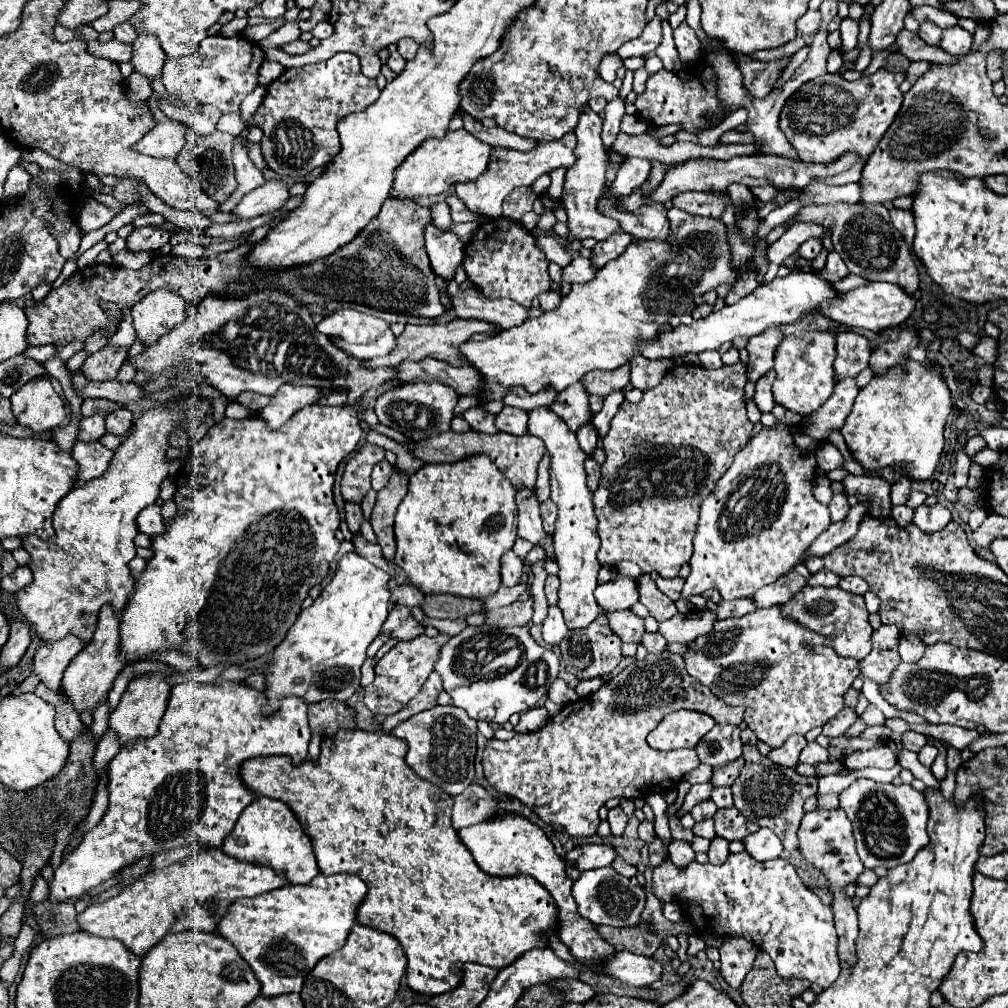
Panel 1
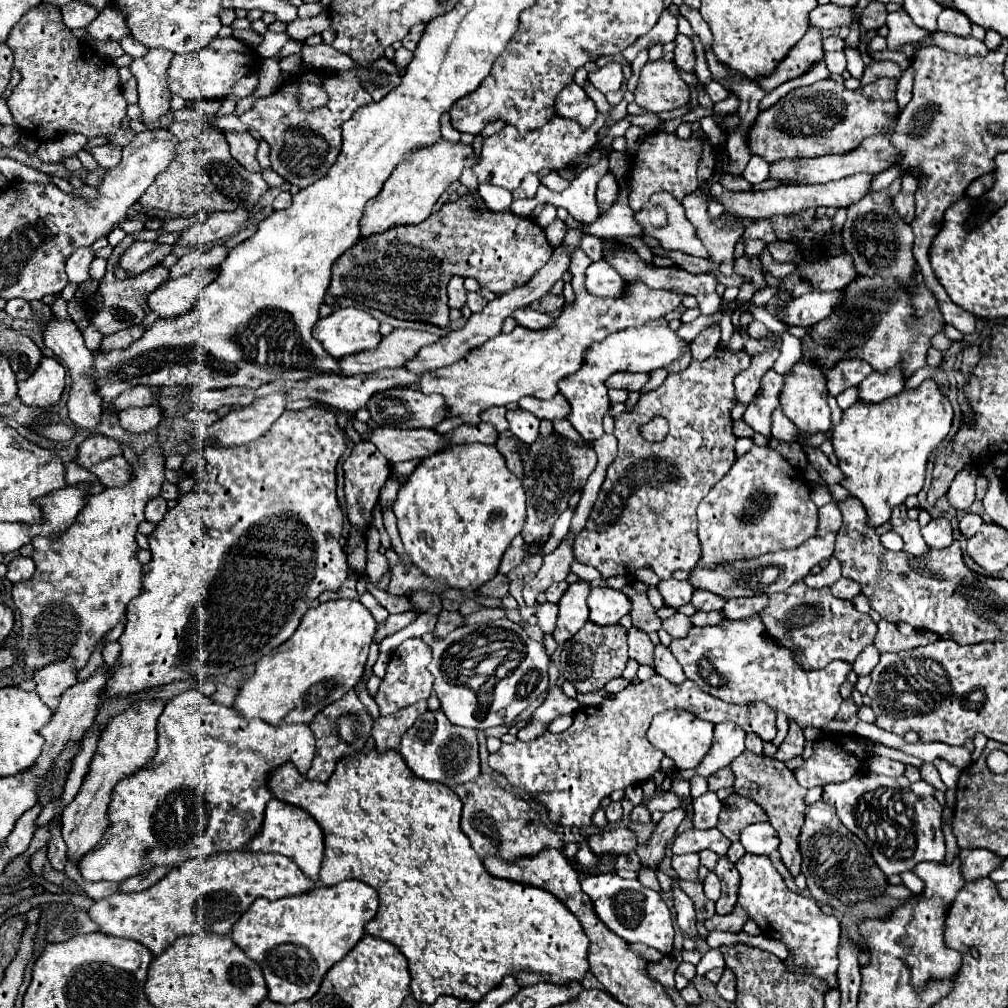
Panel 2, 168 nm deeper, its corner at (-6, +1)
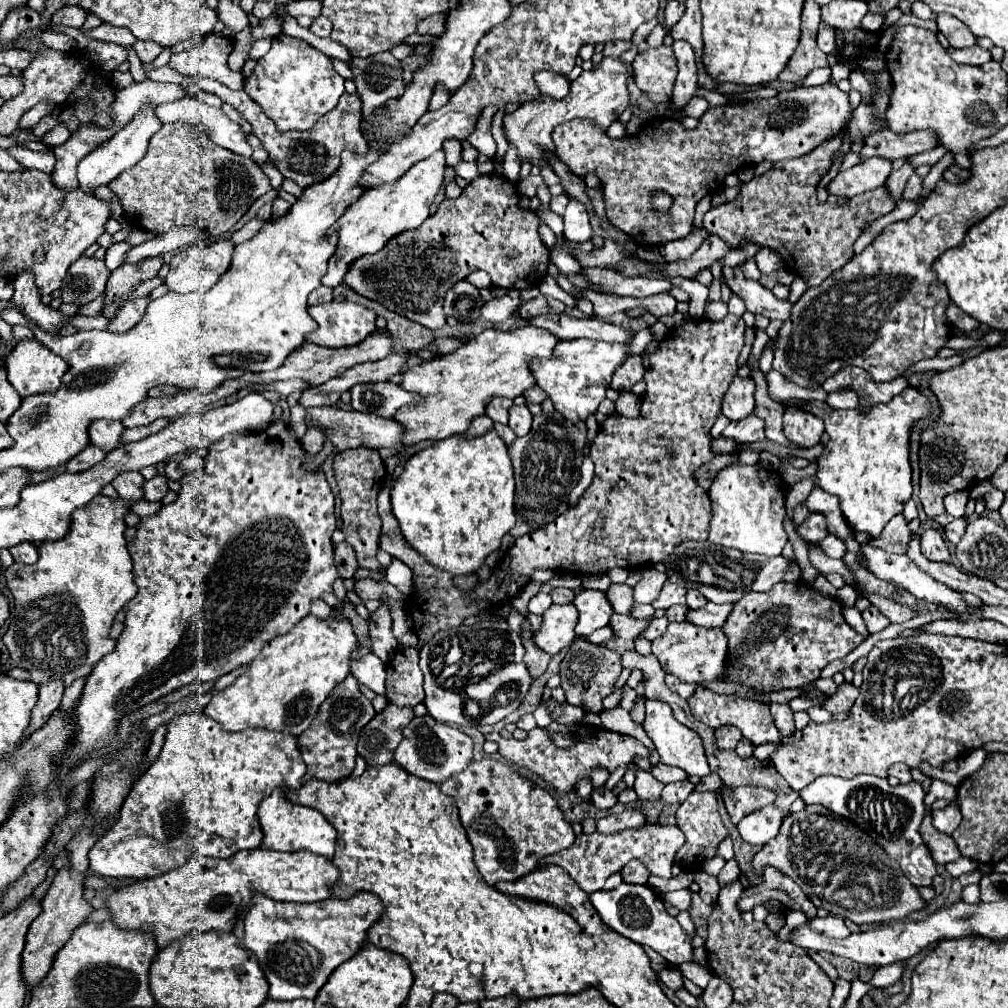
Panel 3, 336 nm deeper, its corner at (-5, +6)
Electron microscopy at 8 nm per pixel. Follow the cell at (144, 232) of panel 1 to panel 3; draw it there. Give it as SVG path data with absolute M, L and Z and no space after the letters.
M158 256L158 258L144 258L142 262L136 262L136 264L122 264L108 278L106 300L104 302L110 304L114 298L132 292L142 280L154 278L162 264L164 264L162 256Z

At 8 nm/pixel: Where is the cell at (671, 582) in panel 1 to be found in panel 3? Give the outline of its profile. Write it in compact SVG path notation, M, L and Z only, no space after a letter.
M666 580L660 596L652 602L652 606L654 606L656 610L660 610L660 608L662 608L662 610L668 610L670 606L674 606L674 604L684 604L684 602L686 602L686 588L684 588L684 586L678 586L678 584L672 584L672 582Z

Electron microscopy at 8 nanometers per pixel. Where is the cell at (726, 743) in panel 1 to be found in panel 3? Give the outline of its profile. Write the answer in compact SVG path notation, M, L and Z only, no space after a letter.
M720 726L720 728L714 730L714 736L716 736L716 746L720 750L734 750L734 746L742 738L740 730L734 728L734 726Z

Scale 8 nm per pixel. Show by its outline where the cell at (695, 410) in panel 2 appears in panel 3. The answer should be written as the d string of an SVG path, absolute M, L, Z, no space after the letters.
M728 314L722 322L700 318L690 320L680 328L672 328L670 334L662 340L660 350L650 354L650 368L644 374L646 392L642 394L640 418L630 420L620 414L610 414L600 426L600 432L596 434L594 444L590 448L590 458L596 466L596 474L588 490L578 500L578 504L566 510L554 522L550 522L550 526L534 530L534 534L516 538L514 546L508 550L500 566L492 570L490 580L480 582L472 592L458 596L458 588L452 584L452 576L432 566L426 558L416 554L416 550L412 550L406 544L398 520L394 518L390 508L390 488L384 486L378 494L378 514L382 518L380 548L386 550L390 556L400 558L414 572L414 584L418 592L410 596L407 606L414 620L414 630L420 638L418 648L424 642L428 642L438 630L456 628L462 624L464 618L474 616L480 610L510 602L510 598L514 598L532 580L532 572L536 568L558 568L560 572L576 574L606 574L612 568L640 570L664 562L672 554L674 546L686 540L706 540L710 520L710 498L708 492L698 484L694 472L718 456L712 450L710 428L720 416L722 394L726 394L734 374L738 372L738 356L744 346L744 330L744 320L734 314Z

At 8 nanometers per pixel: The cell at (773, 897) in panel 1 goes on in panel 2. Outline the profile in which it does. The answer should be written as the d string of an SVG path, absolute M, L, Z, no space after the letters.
M745 853L737 861L737 871L741 875L737 903L749 911L751 919L759 925L765 937L783 941L789 947L791 955L785 961L785 965L791 971L815 973L819 979L827 979L831 987L836 987L839 967L838 947L841 938L839 919L823 915L813 899L787 891L779 873L765 855Z

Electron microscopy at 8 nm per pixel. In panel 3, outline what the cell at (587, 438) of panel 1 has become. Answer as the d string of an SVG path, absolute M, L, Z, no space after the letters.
M634 334L626 342L610 344L610 342L594 342L588 338L578 340L562 340L554 348L554 358L550 360L534 360L532 374L538 382L538 386L552 398L554 408L572 424L584 422L588 416L592 416L600 402L606 399L606 390L612 378L612 372L626 362L628 348L634 340Z

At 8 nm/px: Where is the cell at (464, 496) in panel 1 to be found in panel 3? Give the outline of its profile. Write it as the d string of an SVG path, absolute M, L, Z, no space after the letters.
M496 430L472 440L450 436L434 446L428 446L406 460L404 472L392 488L392 510L400 522L404 540L436 568L456 574L474 574L486 558L500 548L502 536L516 522L514 512L514 470L508 448Z

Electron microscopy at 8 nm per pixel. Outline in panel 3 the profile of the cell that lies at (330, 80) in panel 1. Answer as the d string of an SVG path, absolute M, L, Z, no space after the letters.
M194 78L198 88L204 92L214 92L216 96L222 98L222 102L232 104L246 122L252 124L252 134L256 138L260 138L264 150L268 152L270 160L276 164L276 168L280 170L280 174L284 178L294 180L300 188L312 186L314 182L320 182L324 178L328 178L340 164L340 154L344 150L344 146L356 150L356 152L366 152L366 140L362 140L362 132L360 132L360 122L362 122L362 100L358 94L342 94L340 102L334 106L334 110L330 110L328 114L324 114L314 128L298 132L286 132L282 134L274 122L270 122L270 118L266 118L266 114L262 114L262 110L258 110L258 102L254 102L244 90L230 90L224 84L220 84L218 80L210 80L210 78Z

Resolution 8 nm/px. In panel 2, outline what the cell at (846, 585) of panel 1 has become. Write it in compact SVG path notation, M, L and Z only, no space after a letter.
M841 577L833 587L831 587L831 593L839 599L853 599L857 597L861 591L859 591L859 583L855 583L853 579L845 579Z

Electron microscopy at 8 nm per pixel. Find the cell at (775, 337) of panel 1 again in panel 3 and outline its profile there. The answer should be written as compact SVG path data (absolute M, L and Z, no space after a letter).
M744 364L722 400L722 414L730 420L742 420L754 410L756 382L752 380L752 366Z

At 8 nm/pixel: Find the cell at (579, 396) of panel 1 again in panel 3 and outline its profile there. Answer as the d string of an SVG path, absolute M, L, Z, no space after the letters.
M538 386L526 390L522 396L526 398L526 404L542 404L544 400L548 400L548 394L542 388L538 388Z

